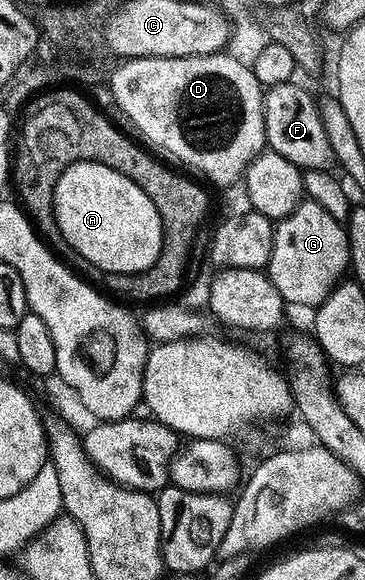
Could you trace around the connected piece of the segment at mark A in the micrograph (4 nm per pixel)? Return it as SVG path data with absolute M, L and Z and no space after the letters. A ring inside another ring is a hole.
M85 160L67 166L58 180L56 191L52 193L50 205L56 209L56 226L61 236L98 269L131 276L148 269L158 259L164 238L164 225L158 208L139 182L116 170L111 164Z

